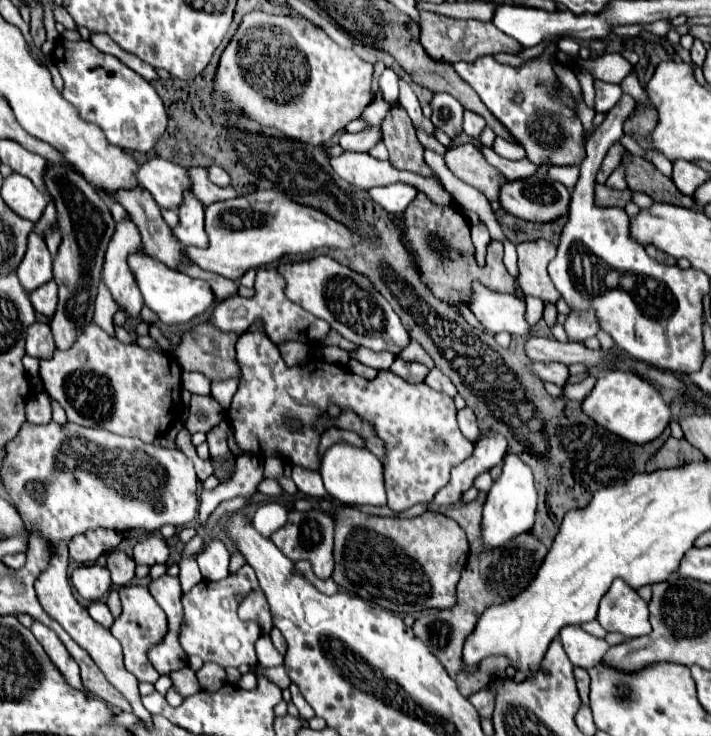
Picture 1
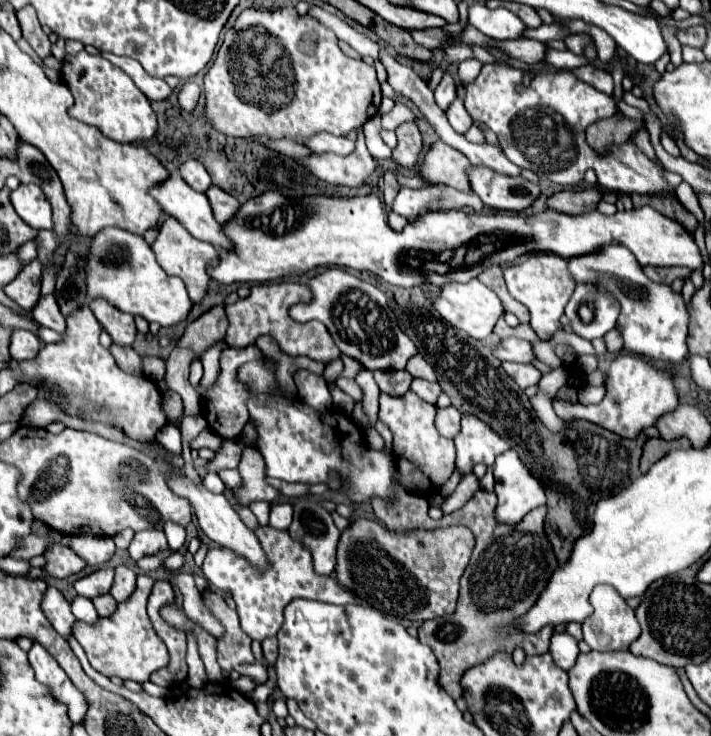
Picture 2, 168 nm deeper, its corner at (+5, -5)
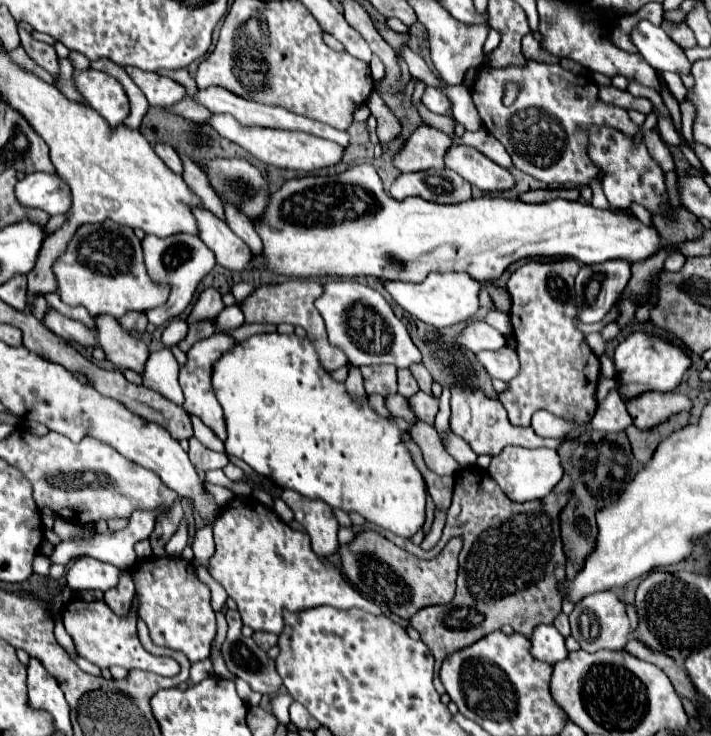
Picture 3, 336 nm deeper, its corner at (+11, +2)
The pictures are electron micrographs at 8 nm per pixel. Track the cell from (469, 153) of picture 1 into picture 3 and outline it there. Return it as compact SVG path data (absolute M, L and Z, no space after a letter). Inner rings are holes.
M421 125L409 137L405 147L393 157L393 161L401 173L445 169L443 159L451 145L453 141L445 133L429 125Z

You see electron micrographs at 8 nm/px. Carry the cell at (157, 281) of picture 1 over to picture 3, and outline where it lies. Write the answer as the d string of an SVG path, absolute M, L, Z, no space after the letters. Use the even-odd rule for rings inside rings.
M113 221L79 227L67 251L53 265L53 271L59 297L67 305L87 307L93 317L101 313L121 317L129 311L149 311L151 307L165 305L171 291L167 283L157 283L149 277L143 247L133 229Z

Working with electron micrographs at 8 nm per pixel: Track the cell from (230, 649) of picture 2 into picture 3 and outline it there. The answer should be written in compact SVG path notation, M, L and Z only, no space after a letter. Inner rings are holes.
M227 611L227 623L229 631L221 647L227 669L235 677L247 681L253 691L273 697L283 685L273 661L267 659L267 653L259 649L253 639L241 635L241 617L237 611Z

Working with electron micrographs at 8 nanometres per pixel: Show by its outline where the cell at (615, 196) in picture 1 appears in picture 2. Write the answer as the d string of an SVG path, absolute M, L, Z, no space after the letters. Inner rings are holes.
M595 188L583 190L563 190L547 198L547 206L565 214L585 214L597 208L601 194Z

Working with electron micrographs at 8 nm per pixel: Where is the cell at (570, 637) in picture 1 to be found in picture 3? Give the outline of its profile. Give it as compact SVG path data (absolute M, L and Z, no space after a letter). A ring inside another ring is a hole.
M539 625L533 631L531 647L533 647L533 657L549 665L563 661L569 655L565 647L565 637L553 625Z

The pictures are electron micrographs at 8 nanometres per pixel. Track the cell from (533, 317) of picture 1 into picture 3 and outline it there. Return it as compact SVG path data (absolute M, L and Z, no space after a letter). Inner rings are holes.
M491 311L491 313L487 313L485 321L487 321L491 327L495 327L497 331L501 331L503 335L511 335L511 331L513 331L513 327L509 327L509 315L507 315L507 313Z

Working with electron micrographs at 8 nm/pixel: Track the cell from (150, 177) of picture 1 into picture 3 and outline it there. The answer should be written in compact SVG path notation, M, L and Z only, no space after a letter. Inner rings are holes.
M193 207L193 217L197 219L201 241L215 253L219 265L231 271L251 269L249 247L245 247L245 243L237 235L233 235L233 231L229 231L223 219L213 215L205 207Z

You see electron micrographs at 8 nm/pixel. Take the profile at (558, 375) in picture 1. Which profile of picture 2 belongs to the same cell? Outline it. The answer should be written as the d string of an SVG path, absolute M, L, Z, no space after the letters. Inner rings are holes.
M501 362L503 370L517 382L519 388L535 386L541 378L541 372L531 364L519 364L519 362Z

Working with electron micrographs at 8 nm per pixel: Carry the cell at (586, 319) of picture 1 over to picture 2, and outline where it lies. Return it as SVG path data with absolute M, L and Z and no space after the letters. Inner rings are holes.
M579 284L565 308L565 316L571 320L571 328L581 338L593 340L605 336L611 328L615 328L619 318L619 302L613 298L611 292L603 290L595 284ZM587 304L593 312L591 322L583 322L579 318L579 306Z

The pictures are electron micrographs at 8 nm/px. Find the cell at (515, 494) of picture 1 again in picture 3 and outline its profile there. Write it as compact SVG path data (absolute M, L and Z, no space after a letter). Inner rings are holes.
M505 447L499 455L491 459L491 465L487 467L487 473L497 481L497 485L505 491L505 495L517 503L543 499L551 493L551 489L561 481L563 469L559 463L559 455L555 449L525 449L525 447Z

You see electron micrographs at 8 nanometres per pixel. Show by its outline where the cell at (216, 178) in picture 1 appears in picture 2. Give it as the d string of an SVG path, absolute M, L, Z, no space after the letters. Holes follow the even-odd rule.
M185 160L179 166L179 176L197 192L207 192L211 186L211 178L199 160Z

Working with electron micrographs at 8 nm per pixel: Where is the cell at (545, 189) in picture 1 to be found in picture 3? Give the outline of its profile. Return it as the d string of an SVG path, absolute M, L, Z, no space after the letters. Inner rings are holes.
M451 147L445 155L445 167L457 171L467 183L485 193L507 191L515 187L515 177L475 147Z

